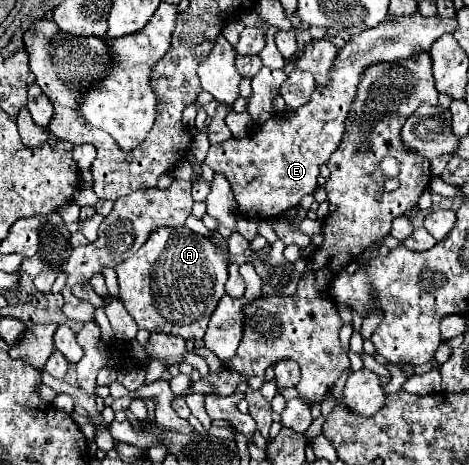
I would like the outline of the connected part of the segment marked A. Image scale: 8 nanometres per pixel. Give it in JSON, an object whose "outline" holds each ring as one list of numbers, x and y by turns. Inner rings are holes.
{"outline":[[187,227,157,229,157,233,151,233,149,241,133,257,129,257,129,261,117,265,115,271,119,277,121,301,139,329,153,333,173,333,183,339,203,339,205,325,209,323,219,299,225,295,225,281,229,277,225,257,215,251,215,245,201,235,191,233]]}

